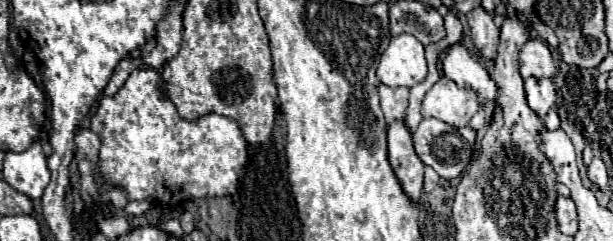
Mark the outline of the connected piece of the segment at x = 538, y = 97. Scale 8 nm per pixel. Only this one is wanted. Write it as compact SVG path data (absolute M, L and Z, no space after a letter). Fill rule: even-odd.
M526 78L526 96L528 96L528 106L542 118L548 114L552 104L556 102L556 86L552 80L546 78Z

